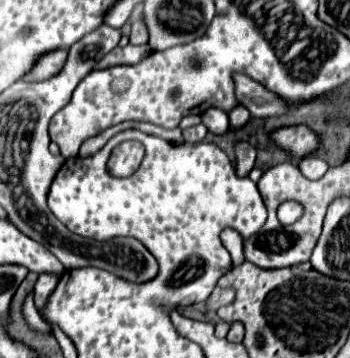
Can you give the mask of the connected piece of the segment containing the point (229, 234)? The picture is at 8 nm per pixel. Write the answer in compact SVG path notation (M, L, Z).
M224 229L222 231L222 243L228 249L230 257L232 257L232 267L240 265L244 261L244 253L242 253L242 237L234 231L234 229Z

